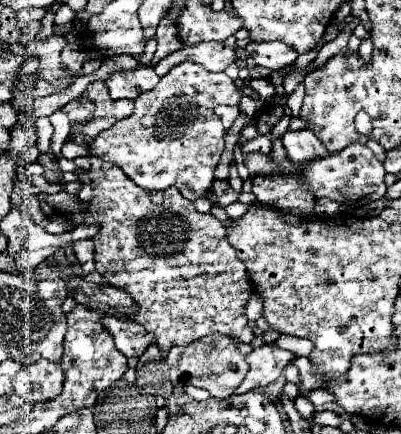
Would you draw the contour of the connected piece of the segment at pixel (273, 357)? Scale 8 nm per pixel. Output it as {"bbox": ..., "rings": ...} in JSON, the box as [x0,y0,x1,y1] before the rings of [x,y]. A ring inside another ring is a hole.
{"bbox":[234,344,294,394],"rings":[[[274,344],[254,348],[250,354],[246,354],[246,362],[250,368],[246,372],[244,382],[234,390],[234,394],[246,394],[250,390],[268,386],[282,374],[284,366],[290,362],[292,356],[294,356],[292,352],[282,350]]]}

